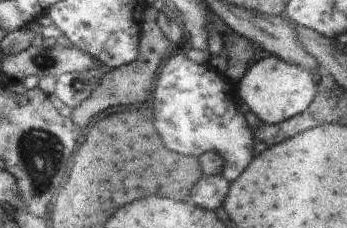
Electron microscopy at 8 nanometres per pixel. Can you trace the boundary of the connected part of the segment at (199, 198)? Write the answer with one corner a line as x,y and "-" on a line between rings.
203,174
201,179
192,187
190,195
193,205
199,205
203,209
217,209
225,195
227,195
227,179
219,174

